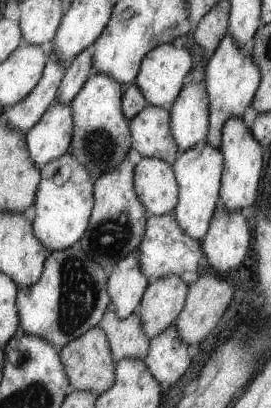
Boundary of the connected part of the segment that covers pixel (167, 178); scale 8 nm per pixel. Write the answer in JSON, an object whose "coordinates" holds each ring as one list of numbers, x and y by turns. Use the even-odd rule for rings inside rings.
{"coordinates":[[144,157,134,169,134,184,147,215,173,213,178,205,180,186,172,163]]}

